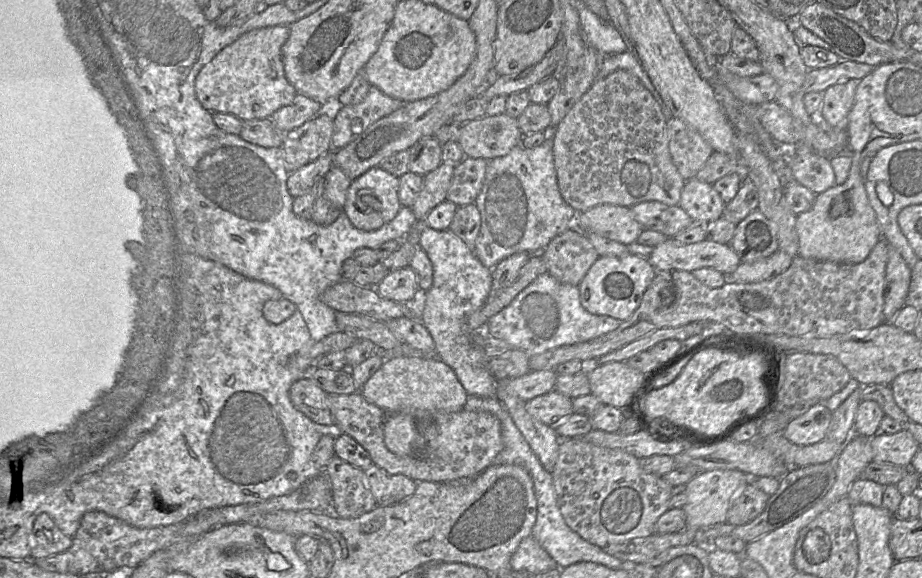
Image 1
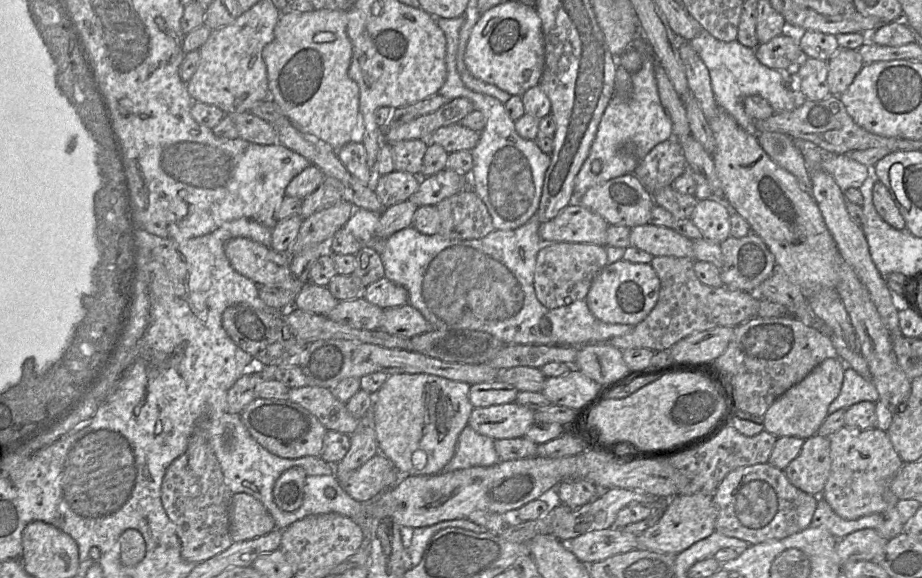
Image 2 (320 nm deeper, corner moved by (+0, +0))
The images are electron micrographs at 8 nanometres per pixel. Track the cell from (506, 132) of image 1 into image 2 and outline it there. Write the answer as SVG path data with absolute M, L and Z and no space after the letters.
M460 123L440 127L428 139L428 143L442 146L449 154L461 150L472 151L478 144L480 133Z

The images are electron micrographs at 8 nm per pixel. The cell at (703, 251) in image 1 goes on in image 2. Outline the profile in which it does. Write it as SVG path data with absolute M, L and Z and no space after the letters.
M647 223L630 228L630 246L653 257L672 256L693 259L693 240L672 228Z

